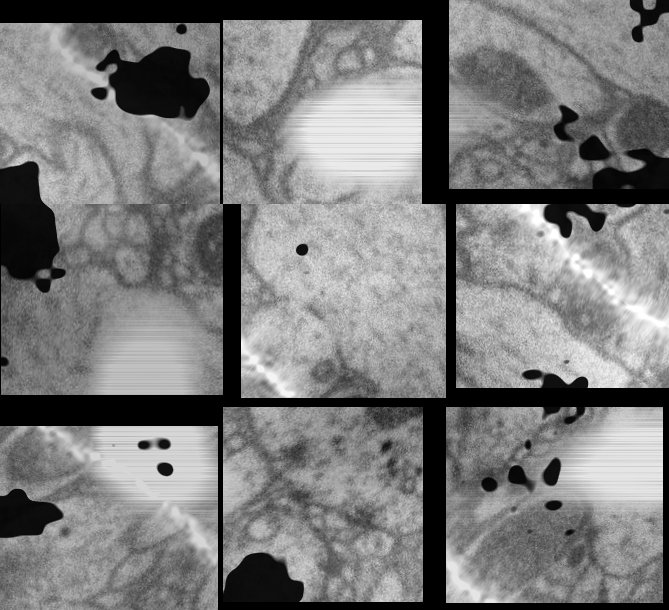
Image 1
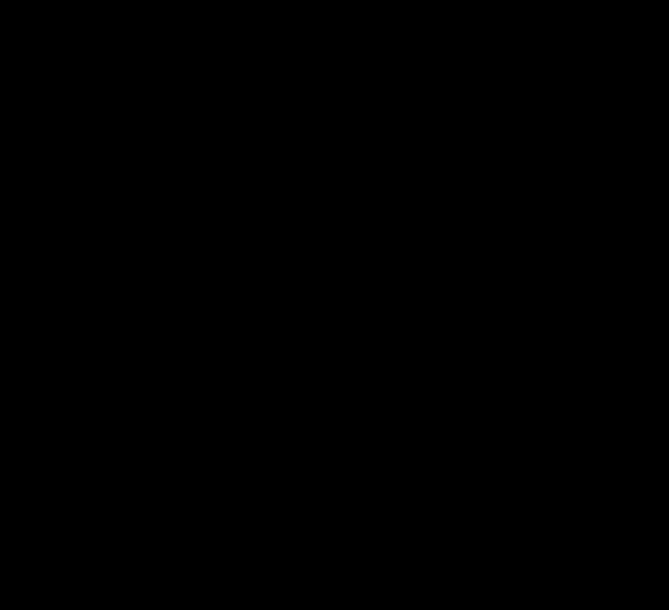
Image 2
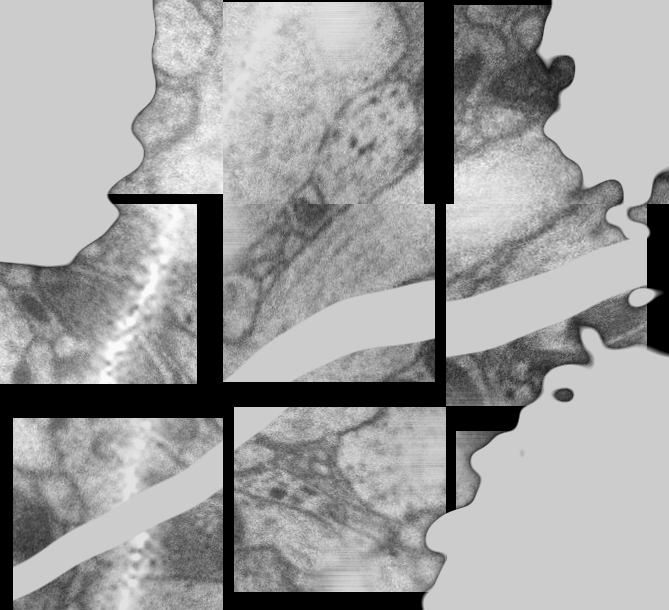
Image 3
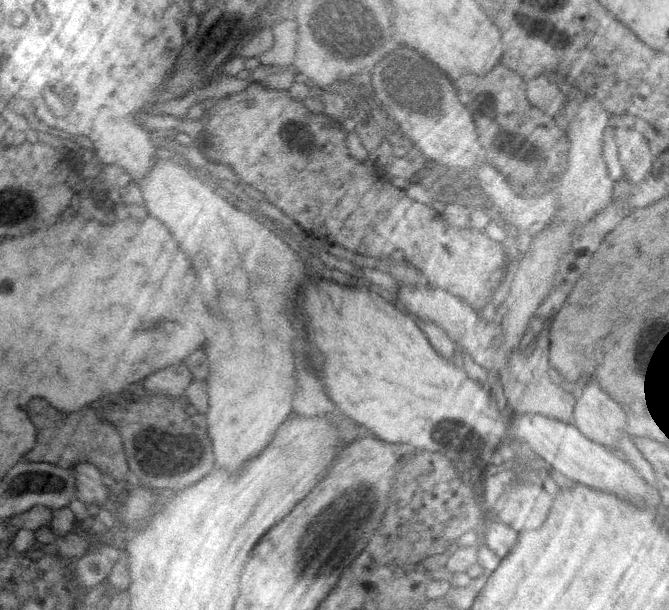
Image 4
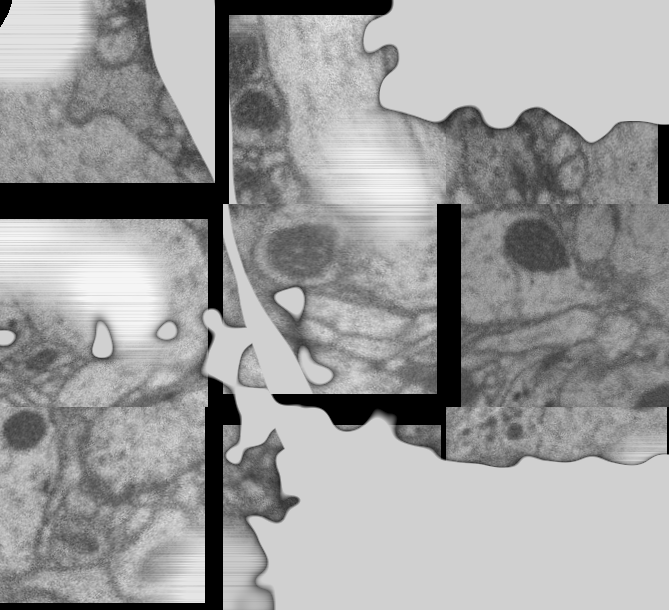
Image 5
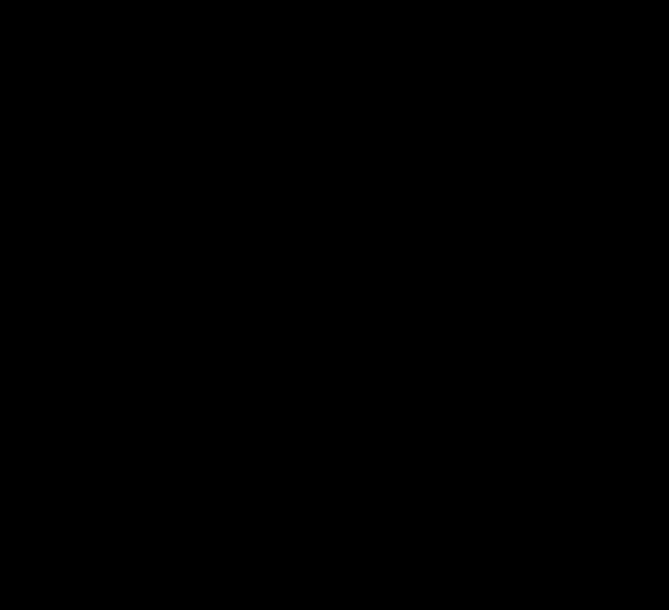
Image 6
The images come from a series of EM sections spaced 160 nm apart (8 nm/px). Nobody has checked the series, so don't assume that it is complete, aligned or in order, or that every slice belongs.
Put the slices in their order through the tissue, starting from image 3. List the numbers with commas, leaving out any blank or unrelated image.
3, 1, 5, 4

